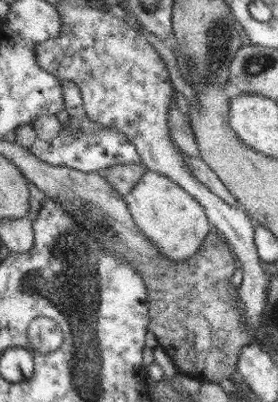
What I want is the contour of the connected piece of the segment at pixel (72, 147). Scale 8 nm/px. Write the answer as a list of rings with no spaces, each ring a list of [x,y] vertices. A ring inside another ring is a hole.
[[[75,117],[61,118],[62,125],[57,136],[50,141],[46,141],[36,138],[36,141],[28,148],[40,161],[46,162],[51,166],[66,166],[81,172],[95,173],[101,168],[109,168],[118,164],[136,164],[141,165],[144,168],[144,172],[147,168],[141,162],[141,157],[138,155],[135,146],[128,141],[128,138],[121,131],[97,131],[96,133],[82,133],[82,126]]]

